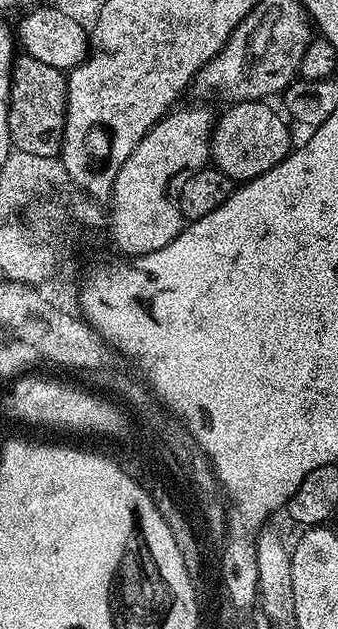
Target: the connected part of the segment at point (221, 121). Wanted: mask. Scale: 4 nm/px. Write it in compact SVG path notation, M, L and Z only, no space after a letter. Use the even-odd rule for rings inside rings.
M261 100L231 103L227 107L230 109L217 117L214 131L210 133L210 160L213 167L228 174L235 182L245 182L272 170L272 166L276 166L292 151L291 125L281 111L273 112L268 105Z

